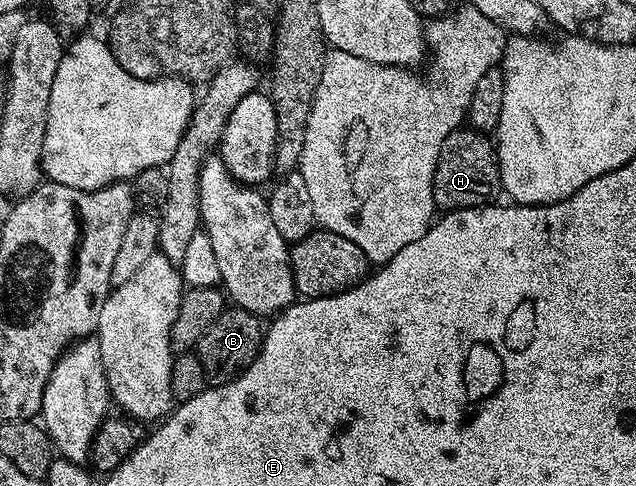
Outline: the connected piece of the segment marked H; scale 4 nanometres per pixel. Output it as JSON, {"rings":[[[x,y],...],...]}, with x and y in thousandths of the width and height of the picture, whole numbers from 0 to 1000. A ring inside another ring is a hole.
{"rings":[[[725,261],[698,288],[679,370],[687,432],[752,430],[775,420],[785,407],[780,403],[788,403],[783,307],[774,300],[774,286],[753,265]]]}

